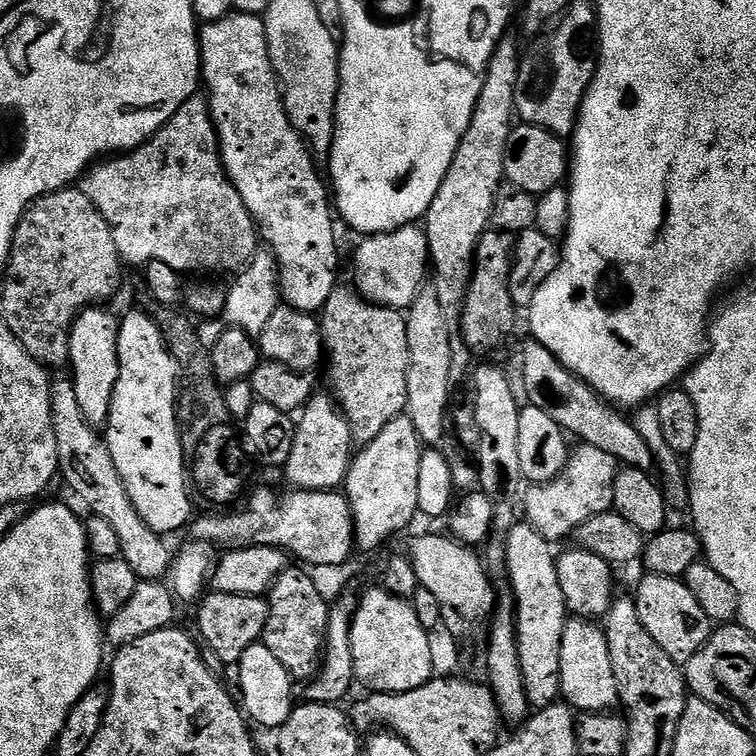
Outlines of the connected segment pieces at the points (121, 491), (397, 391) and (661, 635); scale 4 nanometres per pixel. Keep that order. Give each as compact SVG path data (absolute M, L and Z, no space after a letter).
M53 379L52 386L52 421L54 422L54 442L58 442L58 472L72 492L85 504L91 515L110 522L110 526L118 534L120 556L134 570L137 578L144 582L156 582L165 577L170 570L170 552L164 545L165 537L161 533L150 530L142 518L138 518L138 510L134 510L134 502L130 502L130 494L126 494L126 486L118 474L118 466L114 466L114 458L110 458L110 450L103 435L96 434L97 429L89 423L86 414L78 407L78 398L74 395L71 379Z
M338 286L319 313L318 332L328 351L328 380L357 441L367 442L407 409L408 322L403 311L370 304L351 287Z
M651 574L645 577L637 586L636 592L634 591L638 618L642 626L646 626L646 634L650 634L650 638L654 638L654 642L658 642L662 650L666 650L666 654L675 664L688 664L690 658L701 652L712 637L714 621L708 617L706 610L702 610L698 598L690 594L683 579Z

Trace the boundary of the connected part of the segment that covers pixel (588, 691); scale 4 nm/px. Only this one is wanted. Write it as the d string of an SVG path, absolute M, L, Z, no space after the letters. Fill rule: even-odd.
M579 618L569 619L565 623L560 655L560 695L580 714L602 712L617 703L614 666L604 629L599 623Z

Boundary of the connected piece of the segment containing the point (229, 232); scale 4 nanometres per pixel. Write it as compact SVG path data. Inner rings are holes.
M197 94L186 98L186 102L182 102L180 109L145 144L139 144L131 152L105 159L103 162L89 167L82 180L82 191L86 194L86 198L90 198L90 202L94 202L94 206L100 211L102 218L106 218L106 222L114 234L114 246L118 246L118 254L125 265L147 266L150 261L157 260L166 262L166 266L170 266L181 274L187 274L187 272L230 272L232 274L248 263L250 257L248 247L254 242L257 243L258 229L252 223L251 214L246 210L246 202L242 202L242 194L238 194L238 190L232 184L232 179L224 171L224 162L220 159L219 147L220 139L212 121L212 112L208 108L207 95Z

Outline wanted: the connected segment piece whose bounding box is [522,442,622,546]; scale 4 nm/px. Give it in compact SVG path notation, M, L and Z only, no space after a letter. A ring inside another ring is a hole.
M583 442L577 443L568 453L568 461L563 470L552 480L544 484L532 484L524 492L524 508L522 504L522 516L531 528L538 530L542 538L553 546L559 545L559 540L571 537L582 526L582 522L590 522L598 514L606 514L613 511L614 482L618 478L622 465L614 458L614 454L606 454L606 450L598 450L598 446L590 446Z

